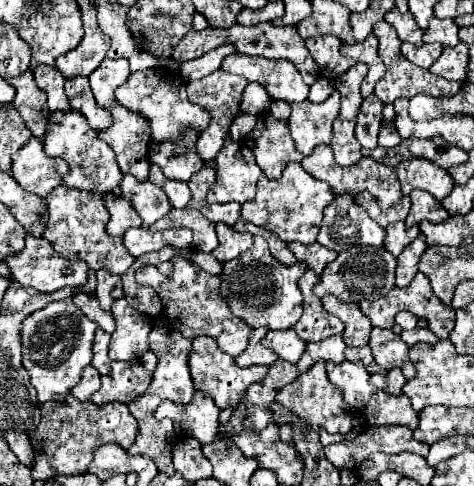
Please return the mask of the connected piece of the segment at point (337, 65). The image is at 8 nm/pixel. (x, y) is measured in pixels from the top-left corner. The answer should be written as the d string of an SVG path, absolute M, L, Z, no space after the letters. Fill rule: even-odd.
M319 36L319 38L309 38L307 40L307 48L311 52L311 56L315 58L315 62L321 68L321 74L329 80L337 78L339 74L343 74L345 70L349 70L351 66L355 66L357 62L351 58L341 56L339 48L341 48L341 40L335 36Z

